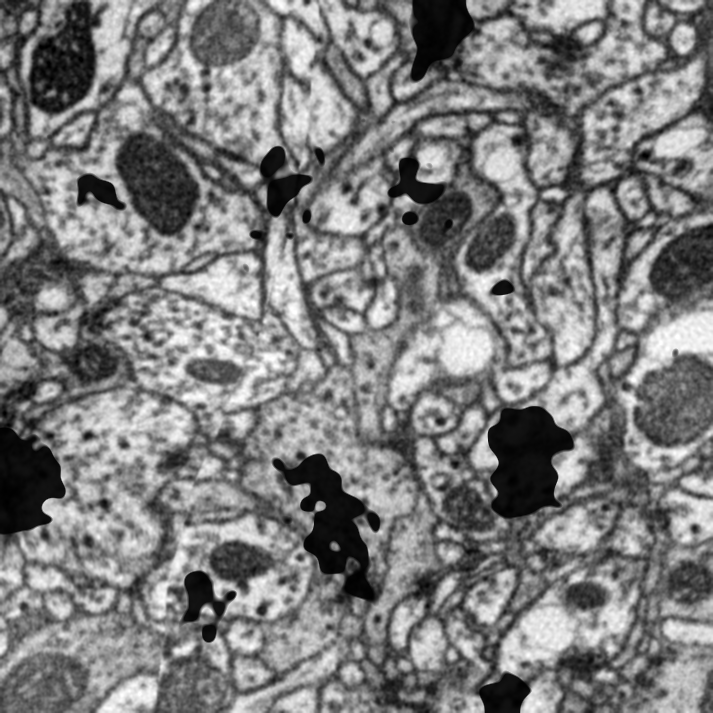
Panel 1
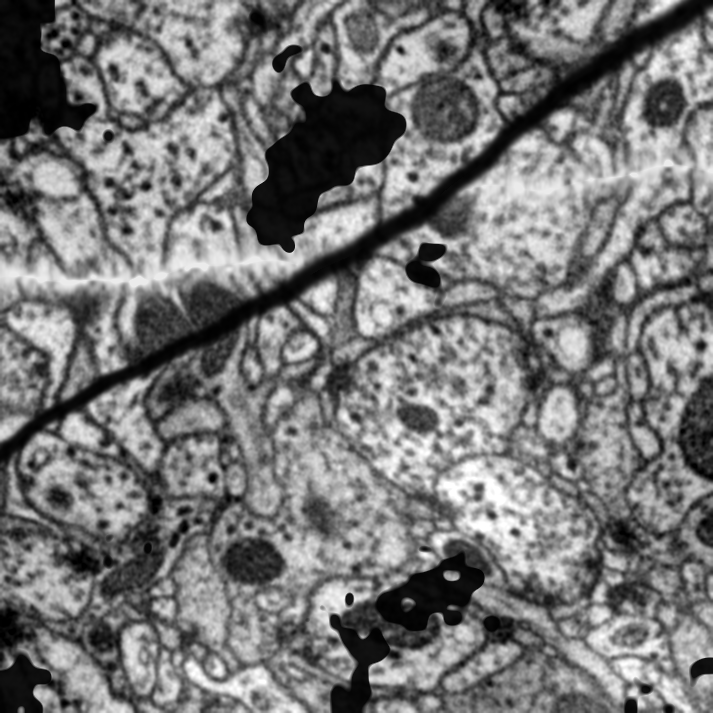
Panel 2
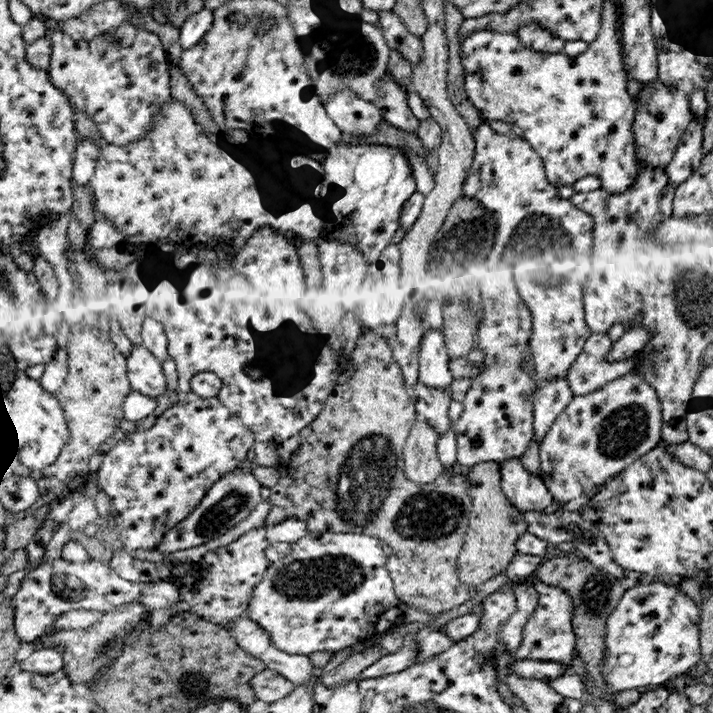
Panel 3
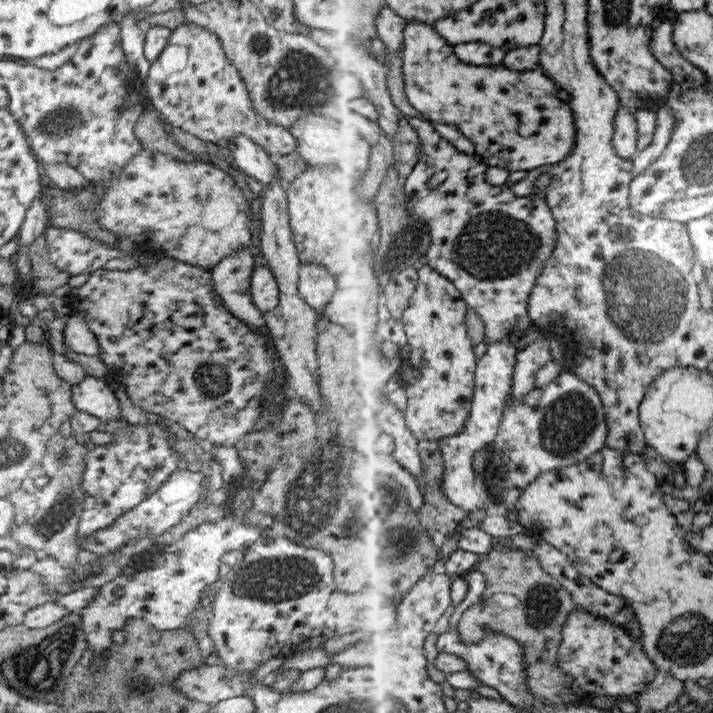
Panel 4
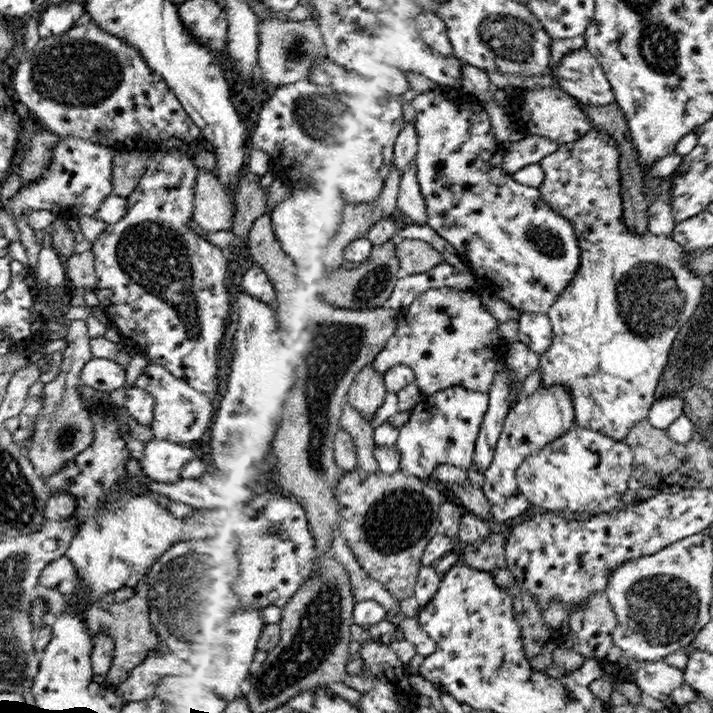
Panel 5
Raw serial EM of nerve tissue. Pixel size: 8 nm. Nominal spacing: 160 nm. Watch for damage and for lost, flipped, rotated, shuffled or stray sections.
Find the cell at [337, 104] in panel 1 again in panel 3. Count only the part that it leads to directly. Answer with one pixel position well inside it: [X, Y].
[364, 188]

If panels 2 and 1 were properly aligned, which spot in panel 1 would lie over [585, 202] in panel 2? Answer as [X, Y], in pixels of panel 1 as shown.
[50, 197]

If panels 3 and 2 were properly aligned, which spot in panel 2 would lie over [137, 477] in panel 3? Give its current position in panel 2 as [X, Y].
[558, 533]

